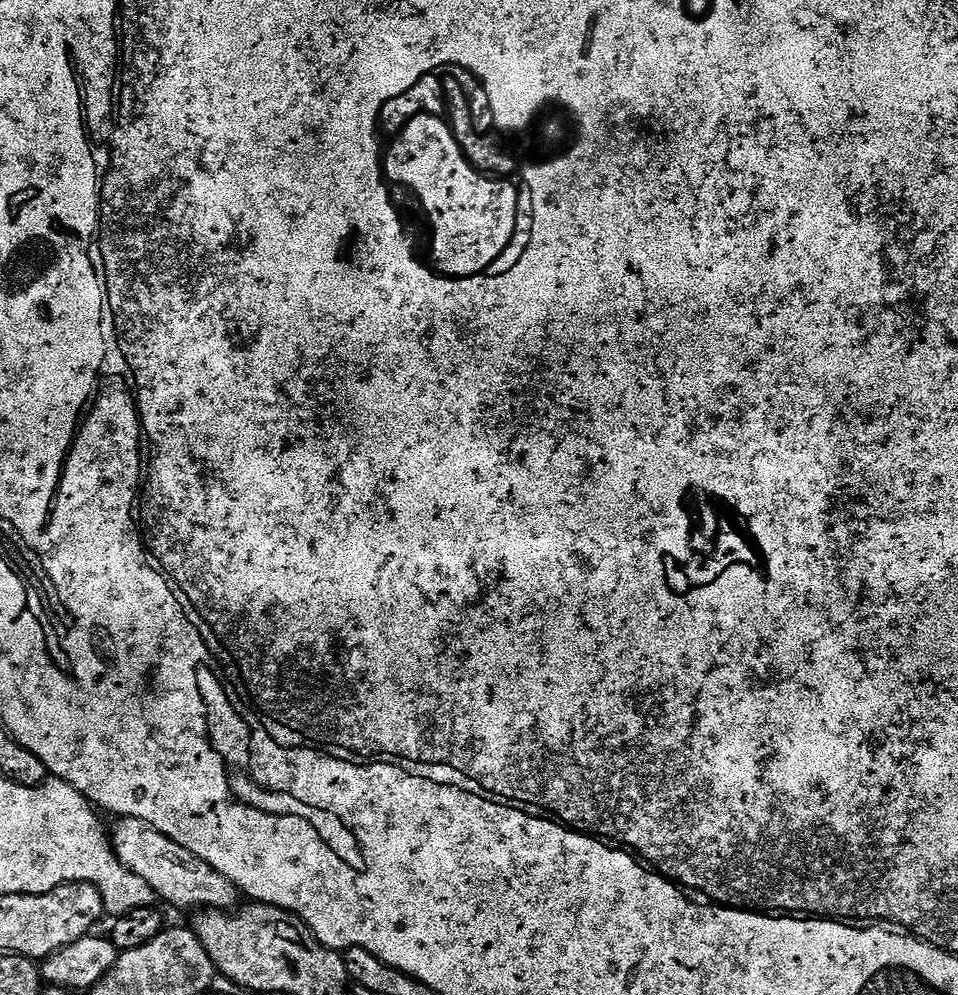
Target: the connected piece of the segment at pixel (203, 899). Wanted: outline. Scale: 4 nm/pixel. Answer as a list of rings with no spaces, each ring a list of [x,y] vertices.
[[[122,816],[115,823],[116,825],[113,828],[111,825],[110,828],[110,839],[120,864],[126,871],[138,874],[138,878],[142,878],[146,886],[156,891],[161,901],[165,900],[176,908],[192,908],[191,910],[201,908],[232,910],[237,907],[236,885],[231,884],[222,874],[218,874],[214,866],[190,854],[190,850],[178,846],[178,842],[174,842],[169,836],[154,830],[154,826],[138,818]]]

